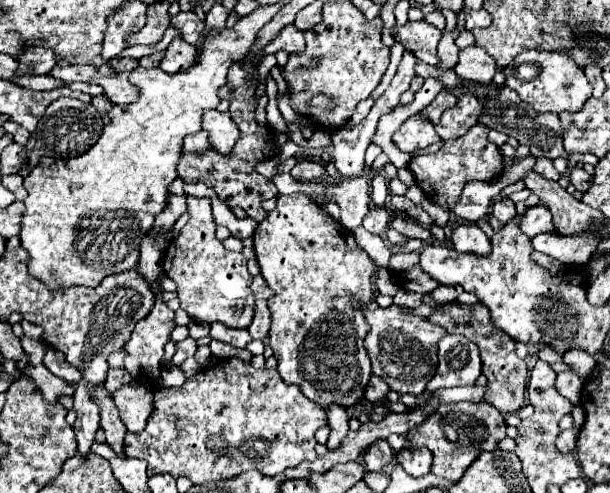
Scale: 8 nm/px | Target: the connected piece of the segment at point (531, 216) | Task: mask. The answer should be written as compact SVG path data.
M542 202L526 210L524 218L520 220L520 228L522 228L522 232L528 234L530 238L534 238L534 236L538 236L538 234L544 234L544 232L562 236L560 232L556 232L554 222L552 222L552 214L550 214L548 206L544 206Z

